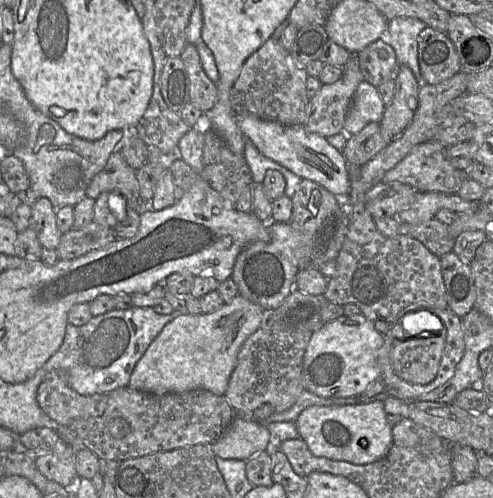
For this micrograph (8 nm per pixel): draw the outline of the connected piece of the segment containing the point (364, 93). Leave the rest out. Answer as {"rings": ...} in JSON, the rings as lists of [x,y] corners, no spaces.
{"rings":[[[363,81],[357,87],[345,118],[343,130],[347,136],[359,133],[372,122],[380,122],[384,103],[375,86]]]}

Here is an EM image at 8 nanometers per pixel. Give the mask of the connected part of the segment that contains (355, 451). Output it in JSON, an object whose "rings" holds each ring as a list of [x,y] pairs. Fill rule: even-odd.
{"rings":[[[382,400],[368,404],[310,406],[300,413],[295,425],[300,439],[314,456],[356,465],[382,459],[394,444],[392,425],[386,419]]]}

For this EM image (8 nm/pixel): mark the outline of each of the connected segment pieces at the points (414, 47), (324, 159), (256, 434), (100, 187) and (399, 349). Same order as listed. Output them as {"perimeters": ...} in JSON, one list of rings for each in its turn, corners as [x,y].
{"perimeters":[[[[406,16],[396,17],[388,23],[389,28],[381,39],[394,49],[398,65],[408,66],[420,86],[426,84],[418,60],[418,35],[427,24],[418,18]]],[[[237,115],[238,125],[245,136],[267,158],[279,163],[302,179],[314,181],[334,194],[336,200],[349,209],[350,179],[348,164],[340,151],[327,138],[308,131],[304,125],[285,126],[251,116]]],[[[234,418],[230,427],[222,436],[213,443],[213,452],[216,456],[223,459],[248,460],[255,453],[267,449],[270,442],[271,434],[268,428],[256,420],[243,420]]],[[[116,150],[111,153],[105,167],[91,180],[86,195],[96,200],[102,192],[120,194],[125,198],[127,208],[141,214],[145,202],[139,193],[136,171],[126,163],[121,152]]],[[[445,327],[428,337],[394,339],[391,362],[397,376],[414,384],[428,384],[437,375],[445,348]]]]}

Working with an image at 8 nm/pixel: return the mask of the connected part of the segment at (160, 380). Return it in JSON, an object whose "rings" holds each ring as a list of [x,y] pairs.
{"rings":[[[237,295],[229,304],[211,313],[198,315],[182,314],[167,323],[150,344],[147,351],[135,365],[128,387],[133,390],[155,394],[185,393],[192,390],[207,390],[217,396],[224,396],[231,375],[237,364],[239,351],[246,341],[261,325],[264,310]]]}

